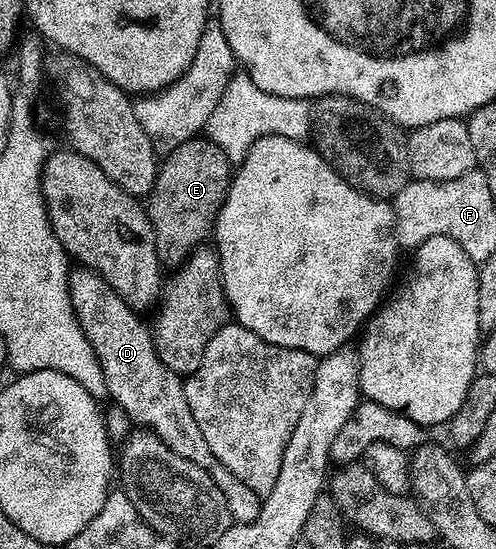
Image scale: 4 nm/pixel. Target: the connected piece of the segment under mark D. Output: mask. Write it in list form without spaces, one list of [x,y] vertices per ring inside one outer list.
[[[76,267],[69,272],[68,290],[72,306],[76,312],[78,323],[90,339],[90,347],[94,347],[94,355],[102,367],[102,375],[106,379],[108,397],[120,404],[120,409],[137,426],[154,433],[170,451],[182,455],[182,459],[190,459],[198,467],[207,469],[208,474],[218,483],[218,491],[226,499],[226,507],[230,511],[233,522],[245,525],[260,514],[261,498],[238,475],[234,475],[210,451],[206,439],[194,423],[194,415],[190,415],[190,403],[186,403],[186,391],[181,374],[170,371],[166,363],[156,354],[156,342],[153,334],[140,322],[141,314],[130,308],[120,296],[98,275],[94,269]]]

